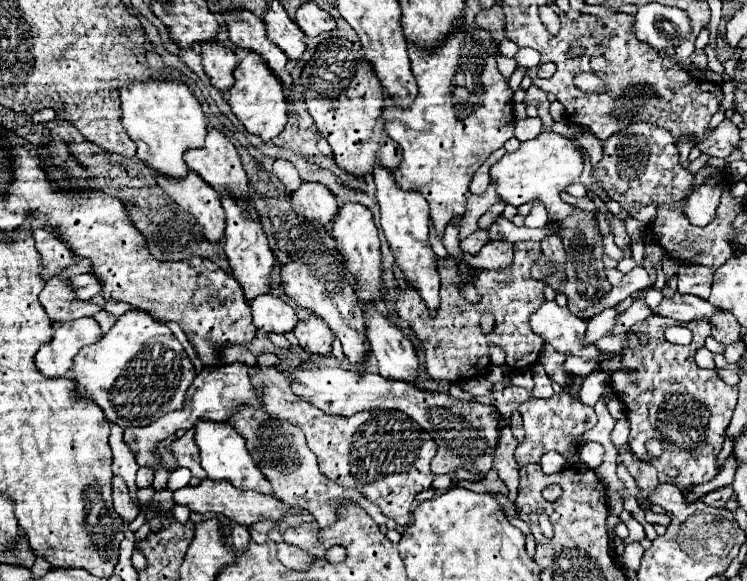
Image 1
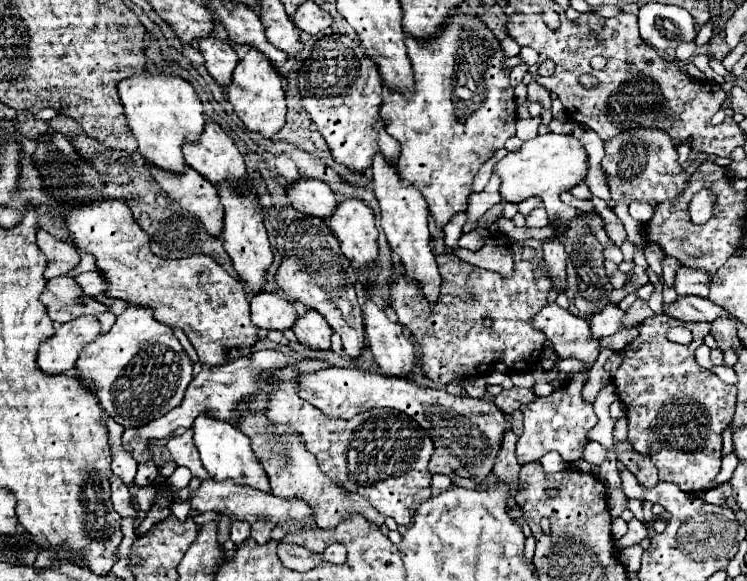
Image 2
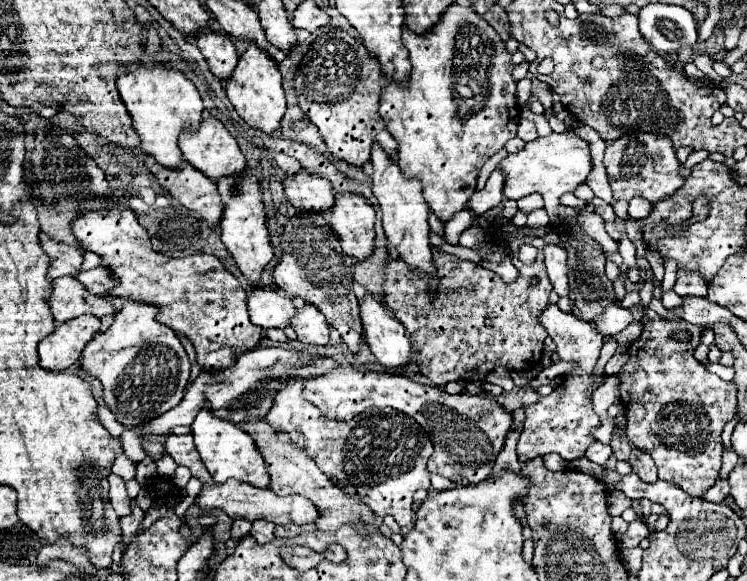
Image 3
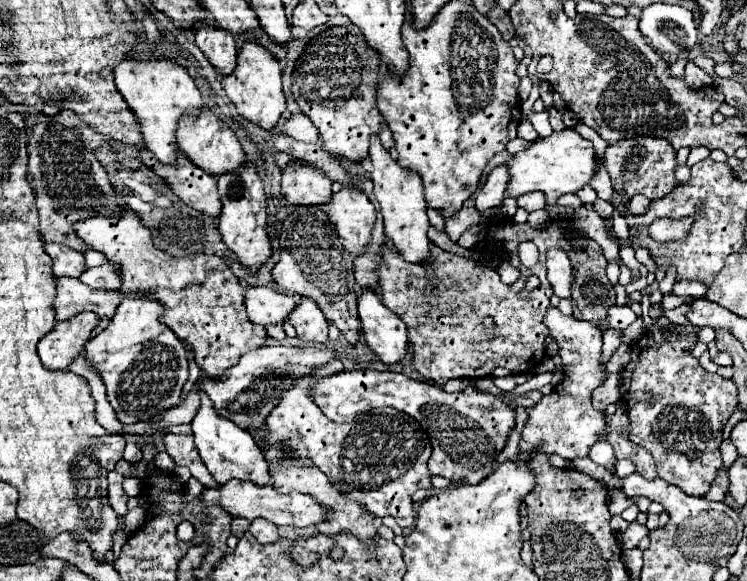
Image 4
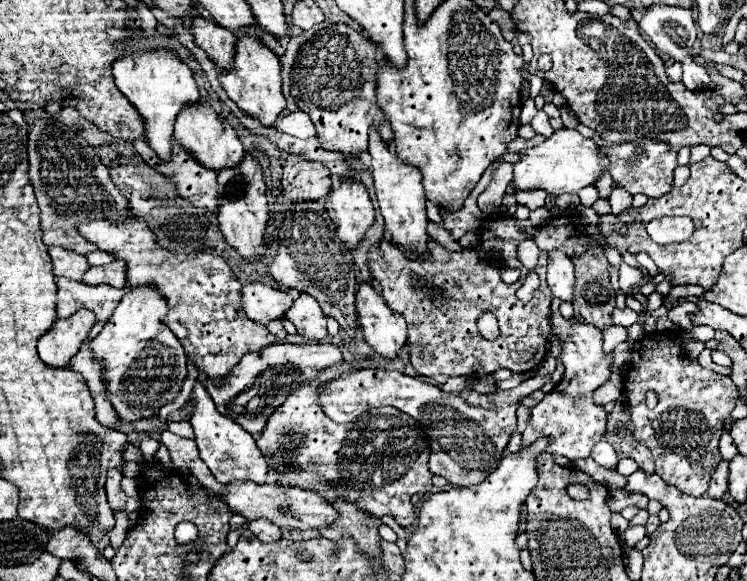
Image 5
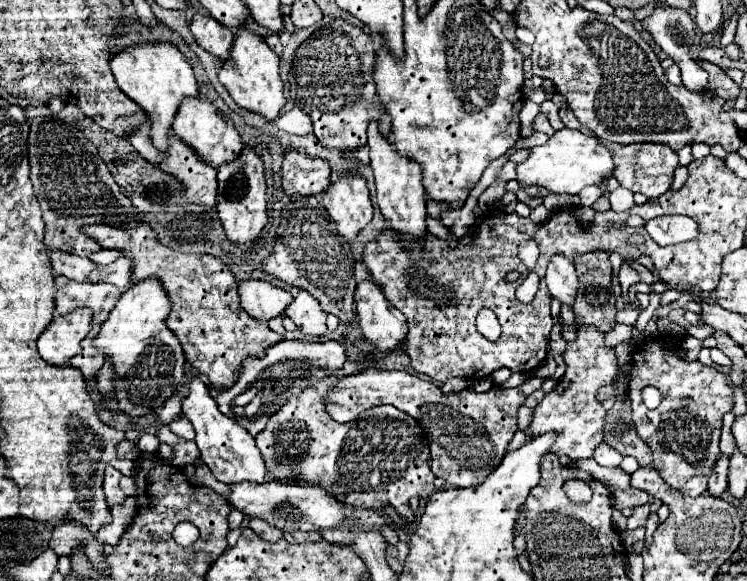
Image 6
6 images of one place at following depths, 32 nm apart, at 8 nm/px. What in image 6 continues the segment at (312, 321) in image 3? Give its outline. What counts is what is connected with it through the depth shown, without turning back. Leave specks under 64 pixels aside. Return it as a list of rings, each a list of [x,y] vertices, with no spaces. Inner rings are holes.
[[[300,290],[296,300],[288,306],[286,316],[294,320],[300,332],[306,336],[324,336],[326,330],[326,312],[320,308],[320,302],[312,298],[308,292]]]

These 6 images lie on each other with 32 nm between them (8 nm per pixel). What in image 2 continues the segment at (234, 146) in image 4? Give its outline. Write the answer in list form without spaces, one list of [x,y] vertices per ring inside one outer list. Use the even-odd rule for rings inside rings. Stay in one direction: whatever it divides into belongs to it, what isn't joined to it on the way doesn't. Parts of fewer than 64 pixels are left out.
[[[208,122],[200,142],[184,144],[184,160],[214,186],[222,182],[244,186],[248,180],[244,158],[234,140],[214,122]]]

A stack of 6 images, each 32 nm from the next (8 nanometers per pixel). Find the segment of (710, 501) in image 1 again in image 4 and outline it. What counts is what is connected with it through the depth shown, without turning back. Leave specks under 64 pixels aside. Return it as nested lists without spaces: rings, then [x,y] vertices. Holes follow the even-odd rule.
[[[720,470],[718,476],[716,476],[716,480],[712,482],[706,498],[708,500],[714,500],[714,502],[722,502],[724,496],[726,496],[726,492],[728,492],[728,472],[726,470]]]

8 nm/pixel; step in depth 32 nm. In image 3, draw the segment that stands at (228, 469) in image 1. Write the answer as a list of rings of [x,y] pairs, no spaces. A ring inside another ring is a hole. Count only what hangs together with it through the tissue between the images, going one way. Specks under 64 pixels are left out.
[[[202,408],[192,424],[192,434],[194,434],[194,444],[200,452],[200,458],[214,482],[226,482],[228,478],[234,478],[238,482],[248,482],[256,488],[268,488],[270,476],[264,468],[264,460],[260,460],[260,454],[256,452],[252,438],[236,424],[228,420],[220,420],[212,416],[208,408]]]

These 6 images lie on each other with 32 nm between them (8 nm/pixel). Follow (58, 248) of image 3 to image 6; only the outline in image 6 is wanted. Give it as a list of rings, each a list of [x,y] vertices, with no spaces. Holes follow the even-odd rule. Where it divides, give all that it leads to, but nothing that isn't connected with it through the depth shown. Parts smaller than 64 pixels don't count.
[[[52,250],[50,258],[52,258],[52,268],[56,276],[66,276],[76,282],[86,282],[88,274],[96,268],[96,264],[90,262],[88,258],[74,256],[62,250]]]

